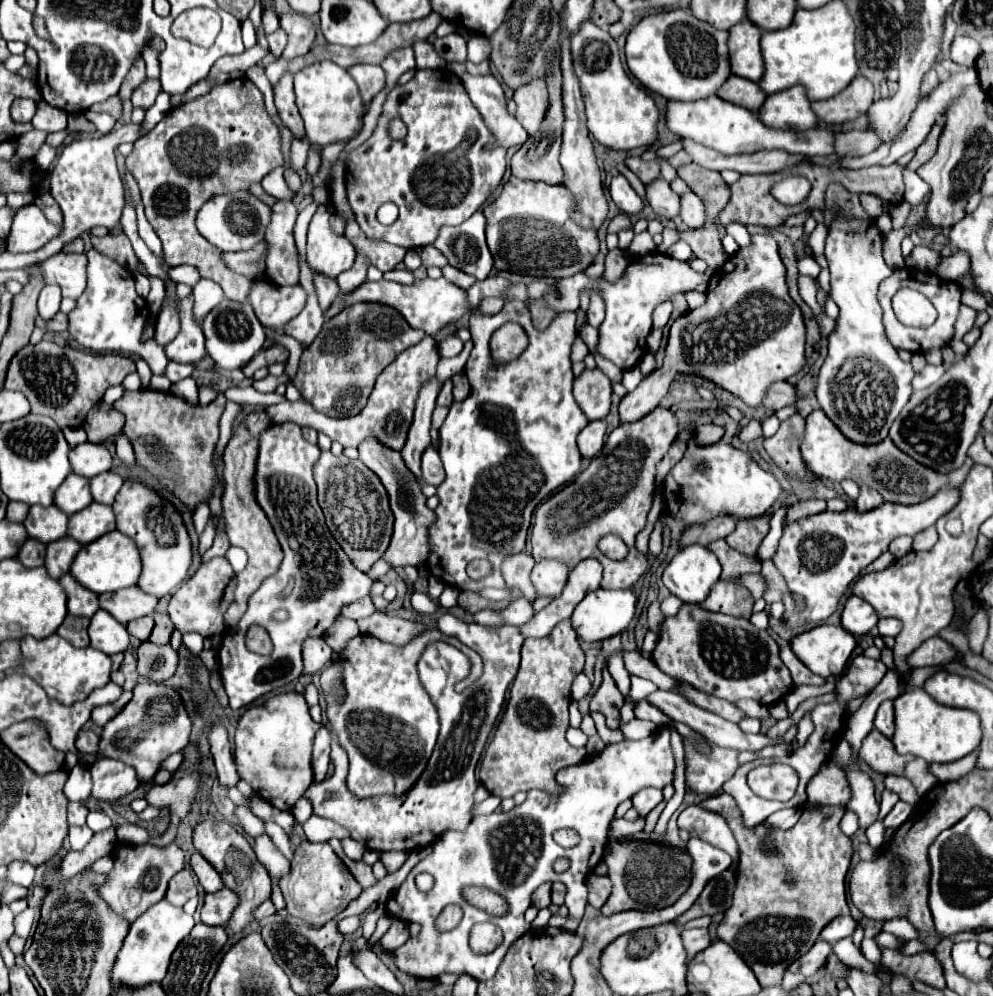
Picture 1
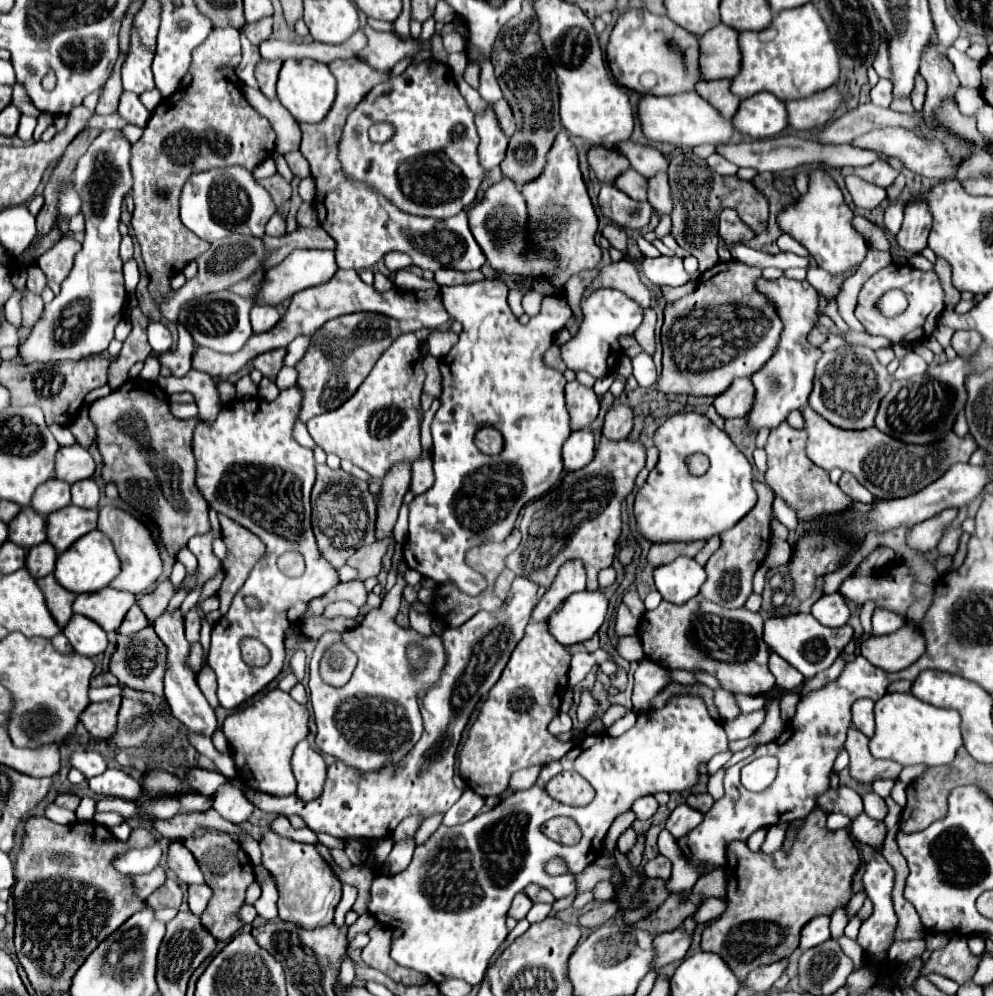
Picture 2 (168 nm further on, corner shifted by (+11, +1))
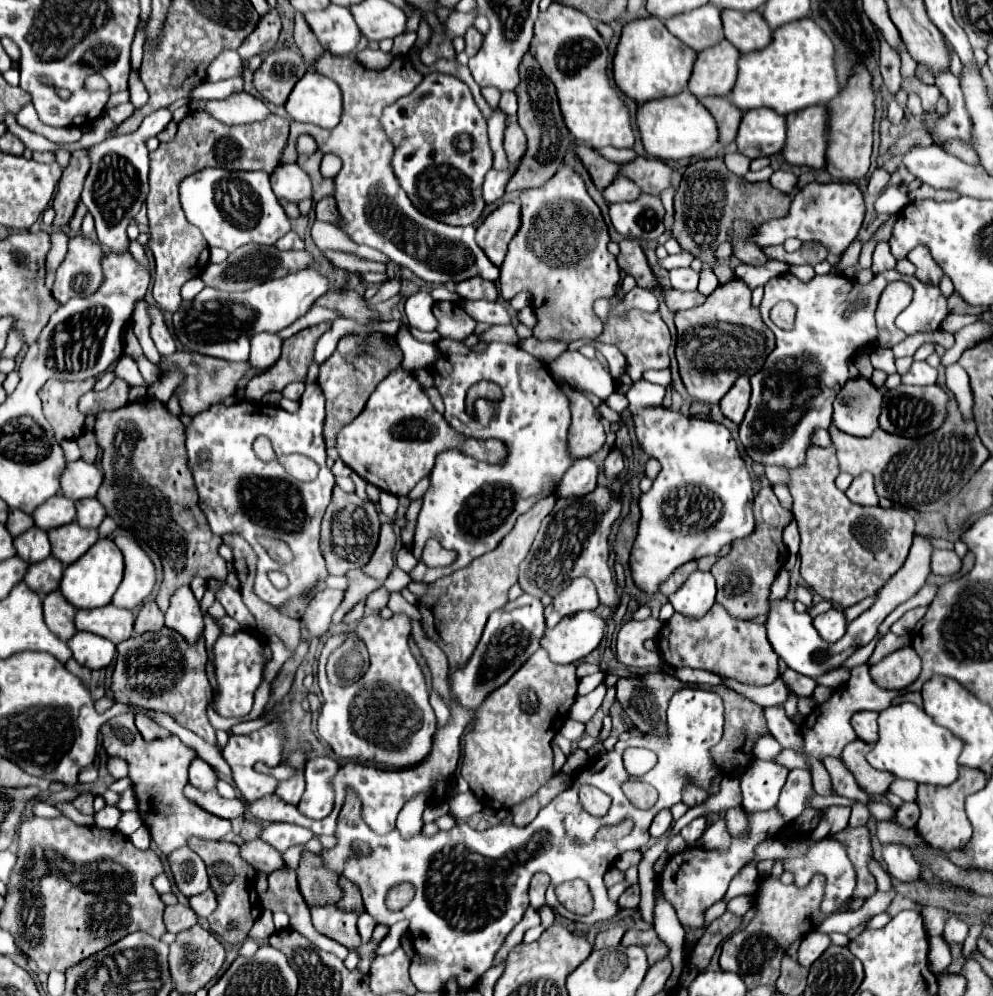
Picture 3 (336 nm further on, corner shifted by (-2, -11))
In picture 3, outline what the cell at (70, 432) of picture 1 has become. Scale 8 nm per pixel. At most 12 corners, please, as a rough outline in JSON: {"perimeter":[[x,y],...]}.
{"perimeter":[[73,439],[63,441],[67,461],[81,459],[79,445]]}

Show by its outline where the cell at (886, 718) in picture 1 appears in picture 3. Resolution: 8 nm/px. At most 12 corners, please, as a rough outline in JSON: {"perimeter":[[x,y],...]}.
{"perimeter":[[859,711],[851,725],[859,739],[875,745],[879,739],[879,713]]}

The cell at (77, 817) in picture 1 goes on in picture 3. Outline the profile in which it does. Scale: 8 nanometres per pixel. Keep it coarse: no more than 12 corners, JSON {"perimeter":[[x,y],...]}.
{"perimeter":[[79,795],[73,807],[83,815],[93,815],[93,795]]}

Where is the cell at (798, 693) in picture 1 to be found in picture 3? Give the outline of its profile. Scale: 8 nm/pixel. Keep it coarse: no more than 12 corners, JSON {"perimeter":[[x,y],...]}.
{"perimeter":[[725,775],[719,793],[677,819],[681,831],[693,819],[711,811],[741,805],[739,777]]}

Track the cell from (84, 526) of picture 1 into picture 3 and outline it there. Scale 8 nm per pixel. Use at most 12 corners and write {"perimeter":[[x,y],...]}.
{"perimeter":[[67,523],[49,531],[51,555],[75,563],[99,529]]}

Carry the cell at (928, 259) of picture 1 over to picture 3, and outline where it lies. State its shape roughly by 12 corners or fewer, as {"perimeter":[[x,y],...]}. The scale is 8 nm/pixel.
{"perimeter":[[859,239],[851,243],[845,255],[839,259],[837,269],[843,271],[855,265],[859,259],[861,243]]}

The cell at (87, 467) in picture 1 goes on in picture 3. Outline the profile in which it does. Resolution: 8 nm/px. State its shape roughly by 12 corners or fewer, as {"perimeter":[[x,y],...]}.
{"perimeter":[[87,461],[67,463],[61,493],[73,501],[95,497],[103,473]]}

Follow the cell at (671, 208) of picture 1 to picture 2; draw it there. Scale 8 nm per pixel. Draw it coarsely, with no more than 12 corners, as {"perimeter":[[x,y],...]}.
{"perimeter":[[634,169],[614,185],[636,201],[646,199],[646,177]]}

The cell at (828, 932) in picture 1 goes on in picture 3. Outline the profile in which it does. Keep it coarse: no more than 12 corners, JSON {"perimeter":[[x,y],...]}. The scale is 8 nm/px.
{"perimeter":[[809,933],[799,947],[799,963],[803,967],[831,945],[827,933]]}

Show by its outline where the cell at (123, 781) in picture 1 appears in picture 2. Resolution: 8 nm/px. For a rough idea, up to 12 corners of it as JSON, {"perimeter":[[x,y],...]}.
{"perimeter":[[108,767],[88,785],[98,795],[136,801],[140,783]]}

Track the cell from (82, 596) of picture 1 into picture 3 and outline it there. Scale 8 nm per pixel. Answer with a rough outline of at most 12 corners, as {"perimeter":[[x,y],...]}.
{"perimeter":[[61,591],[43,601],[47,627],[63,641],[75,629],[77,609]]}

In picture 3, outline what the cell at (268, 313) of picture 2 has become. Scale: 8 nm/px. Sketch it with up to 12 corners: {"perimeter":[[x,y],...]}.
{"perimeter":[[277,333],[251,339],[253,369],[269,369],[281,355]]}

